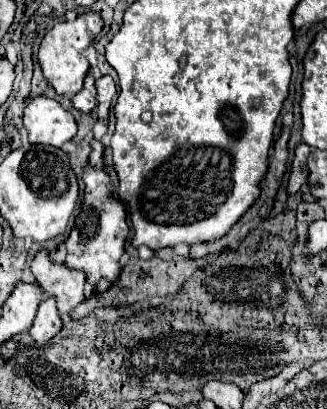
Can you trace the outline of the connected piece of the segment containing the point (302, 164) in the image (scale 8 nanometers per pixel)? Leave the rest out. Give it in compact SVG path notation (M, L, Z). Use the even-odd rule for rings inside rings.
M300 144L294 152L294 160L292 160L292 170L290 170L290 180L288 180L288 190L290 196L296 194L304 184L306 184L306 158L310 154L310 146L308 144Z

